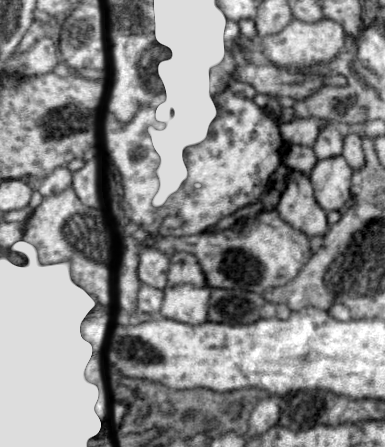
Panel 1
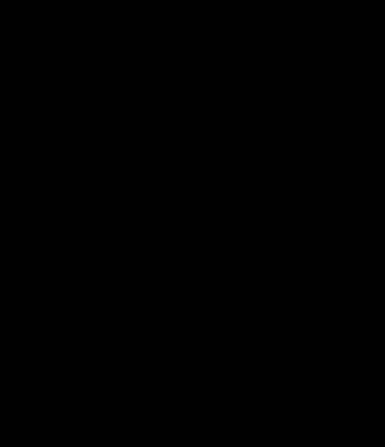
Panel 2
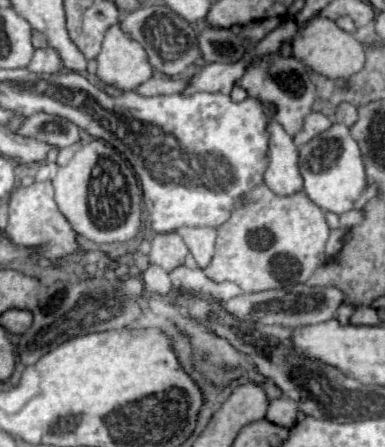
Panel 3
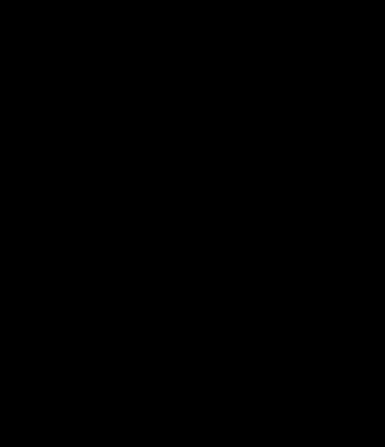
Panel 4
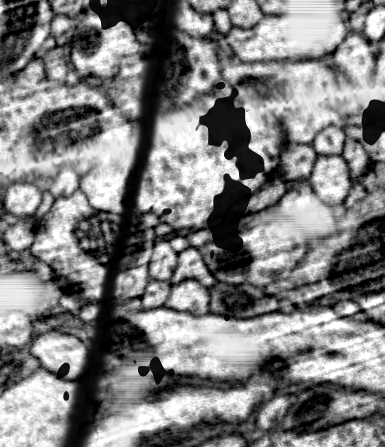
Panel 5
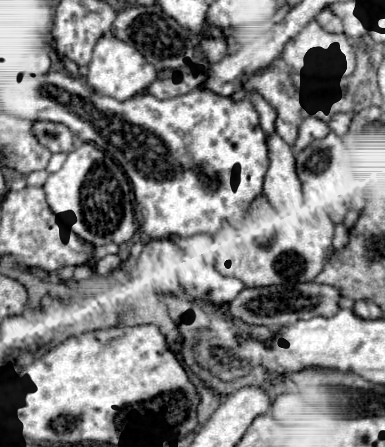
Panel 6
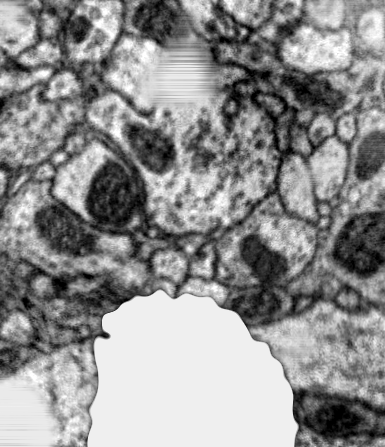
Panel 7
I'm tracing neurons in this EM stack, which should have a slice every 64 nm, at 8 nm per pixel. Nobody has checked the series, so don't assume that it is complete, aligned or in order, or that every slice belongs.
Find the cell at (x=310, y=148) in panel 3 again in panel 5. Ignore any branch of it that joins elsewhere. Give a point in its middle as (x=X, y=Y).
(x=329, y=178)

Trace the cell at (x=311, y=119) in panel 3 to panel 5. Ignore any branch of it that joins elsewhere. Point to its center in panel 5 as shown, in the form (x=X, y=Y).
(x=330, y=141)

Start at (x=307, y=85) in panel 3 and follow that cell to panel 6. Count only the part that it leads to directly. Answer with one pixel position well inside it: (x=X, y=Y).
(x=276, y=86)

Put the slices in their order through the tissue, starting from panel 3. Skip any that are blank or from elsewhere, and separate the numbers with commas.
3, 6, 7, 1, 5

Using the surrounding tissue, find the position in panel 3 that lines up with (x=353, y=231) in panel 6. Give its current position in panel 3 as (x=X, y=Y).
(x=345, y=235)

